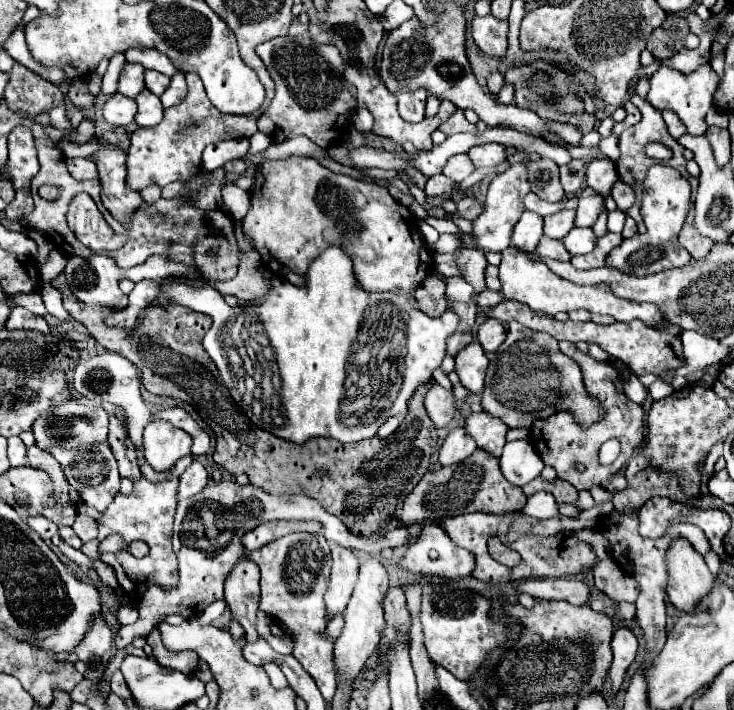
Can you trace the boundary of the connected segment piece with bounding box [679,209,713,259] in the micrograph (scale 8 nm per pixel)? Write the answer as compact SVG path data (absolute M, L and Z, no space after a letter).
M689 209L689 215L687 215L687 221L679 233L679 243L691 253L693 259L701 259L709 253L709 249L713 247L713 241L699 235L697 229L693 227L693 209Z

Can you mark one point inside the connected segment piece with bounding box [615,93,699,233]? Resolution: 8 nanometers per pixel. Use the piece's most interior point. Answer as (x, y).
(633, 164)

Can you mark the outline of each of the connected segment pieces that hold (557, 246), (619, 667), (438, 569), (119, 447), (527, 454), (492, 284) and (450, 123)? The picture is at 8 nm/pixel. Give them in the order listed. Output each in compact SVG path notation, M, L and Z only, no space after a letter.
M543 237L535 249L537 255L541 257L549 257L549 259L557 259L557 261L569 261L571 255L569 251L565 249L563 241L555 241L555 239L549 239L549 237Z
M619 627L613 633L613 641L611 641L611 649L613 649L613 663L609 669L611 681L613 681L613 689L621 687L621 679L625 677L627 667L635 661L637 655L637 637L627 629L627 627Z
M425 525L421 537L409 545L399 565L417 577L439 575L455 579L471 575L473 553L457 547L441 527Z
M125 413L109 415L109 445L115 453L115 459L119 463L121 477L129 477L131 481L137 481L141 477L139 465L137 465L137 447L127 435L125 427Z
M529 439L509 441L505 445L501 455L501 471L509 483L523 487L540 475L544 467L539 451L529 443Z
M488 265L486 267L485 270L486 285L487 288L493 289L493 291L499 291L499 287L501 287L501 285L499 285L501 281L499 281L498 273L499 273L499 269L497 266Z
M457 109L445 123L441 123L439 129L441 129L445 135L453 135L453 133L477 133L475 125L471 125L471 123L465 119L463 109Z

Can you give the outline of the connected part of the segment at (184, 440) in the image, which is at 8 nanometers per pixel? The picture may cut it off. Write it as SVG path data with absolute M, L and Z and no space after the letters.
M151 419L143 431L143 451L155 471L165 471L191 453L191 435L169 421Z

